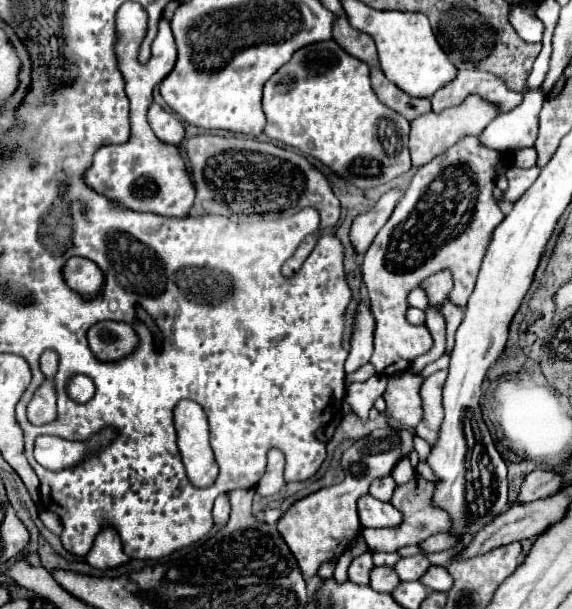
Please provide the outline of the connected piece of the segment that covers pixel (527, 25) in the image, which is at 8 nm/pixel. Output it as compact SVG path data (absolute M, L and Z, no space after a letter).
M513 5L509 21L511 21L513 29L519 33L521 39L525 39L529 43L539 43L541 41L545 27L537 17L527 17L527 15L521 13L521 9L517 5Z

